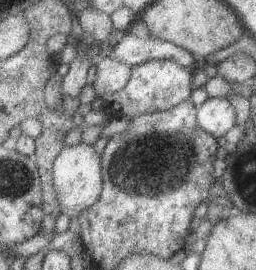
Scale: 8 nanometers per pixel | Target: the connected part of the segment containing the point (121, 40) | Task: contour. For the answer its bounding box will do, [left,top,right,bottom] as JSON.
[111,32,197,67]

